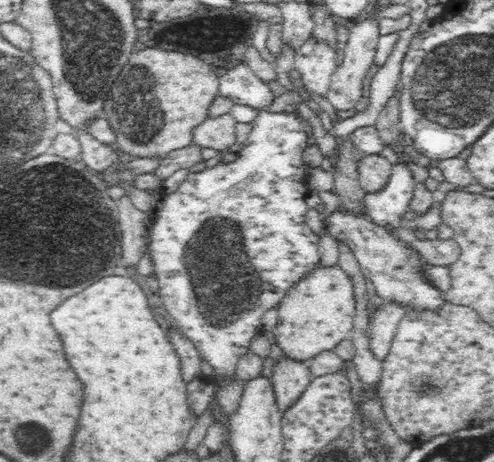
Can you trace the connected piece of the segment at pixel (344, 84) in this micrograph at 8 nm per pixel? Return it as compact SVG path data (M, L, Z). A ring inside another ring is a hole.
M382 17L369 18L360 20L351 27L348 35L344 38L339 55L343 56L342 64L337 66L337 72L332 75L332 87L329 89L327 96L328 102L338 110L350 110L356 106L356 102L362 96L360 88L366 73L374 63L377 42L380 36L378 33L378 22Z

